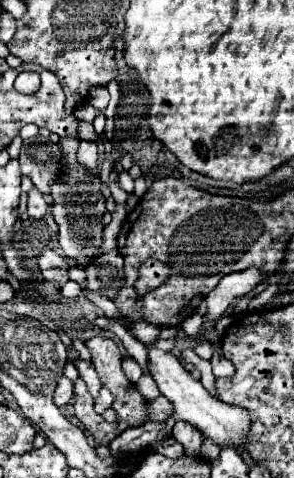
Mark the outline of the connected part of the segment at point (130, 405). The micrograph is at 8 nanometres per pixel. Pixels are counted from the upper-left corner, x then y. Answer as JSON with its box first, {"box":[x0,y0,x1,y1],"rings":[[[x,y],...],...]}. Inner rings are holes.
{"box":[83,336,149,446],"rings":[[[95,336],[95,338],[89,338],[85,342],[85,346],[89,348],[91,352],[91,362],[103,382],[105,388],[109,388],[109,392],[113,394],[113,410],[117,414],[117,422],[105,422],[103,420],[103,426],[83,426],[83,430],[87,430],[89,434],[93,434],[95,442],[97,444],[103,444],[103,446],[109,446],[113,438],[117,438],[123,430],[127,428],[133,428],[133,426],[141,426],[149,414],[149,408],[147,408],[147,400],[137,392],[137,388],[133,386],[133,382],[127,380],[127,376],[123,374],[121,370],[121,350],[119,346],[111,340],[111,338],[103,338],[103,336]]]}

